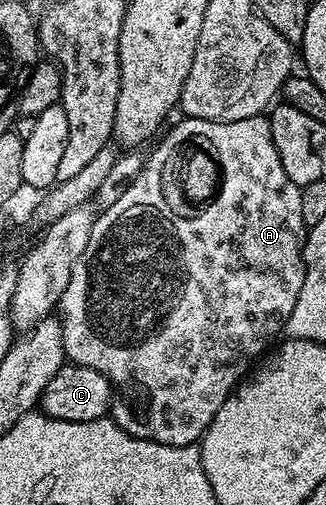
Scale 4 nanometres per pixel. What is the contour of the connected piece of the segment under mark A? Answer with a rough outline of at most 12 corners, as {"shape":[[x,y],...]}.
{"shape":[[267,115],[180,118],[58,305],[110,418],[199,441],[285,331]]}

